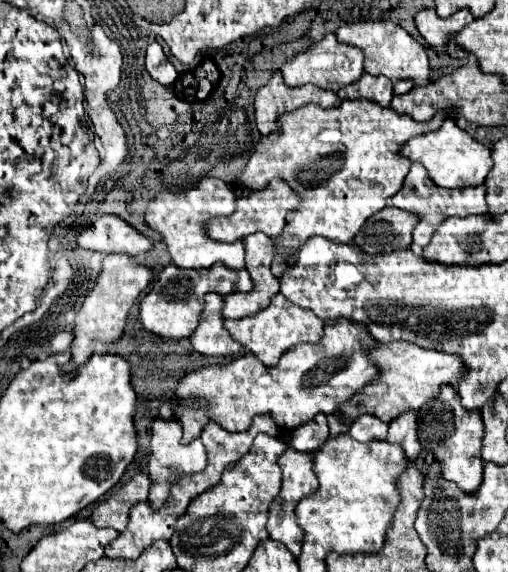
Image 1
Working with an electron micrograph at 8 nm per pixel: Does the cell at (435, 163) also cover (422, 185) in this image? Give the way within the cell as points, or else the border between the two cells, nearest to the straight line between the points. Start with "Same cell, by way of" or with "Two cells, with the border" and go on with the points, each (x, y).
Two cells, with the border (411, 163), (420, 163), (421, 167), (425, 168), (428, 176), (432, 179), (432, 182), (435, 182), (442, 188), (454, 189), (485, 184)

